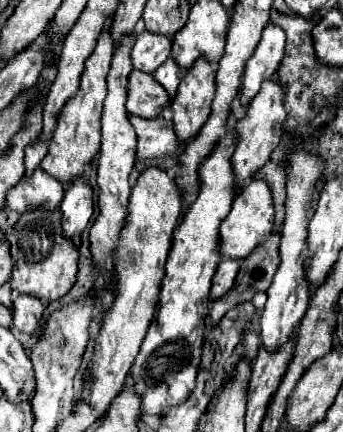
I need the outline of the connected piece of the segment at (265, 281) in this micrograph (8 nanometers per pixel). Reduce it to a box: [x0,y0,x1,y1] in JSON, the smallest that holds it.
[209,235,279,327]

